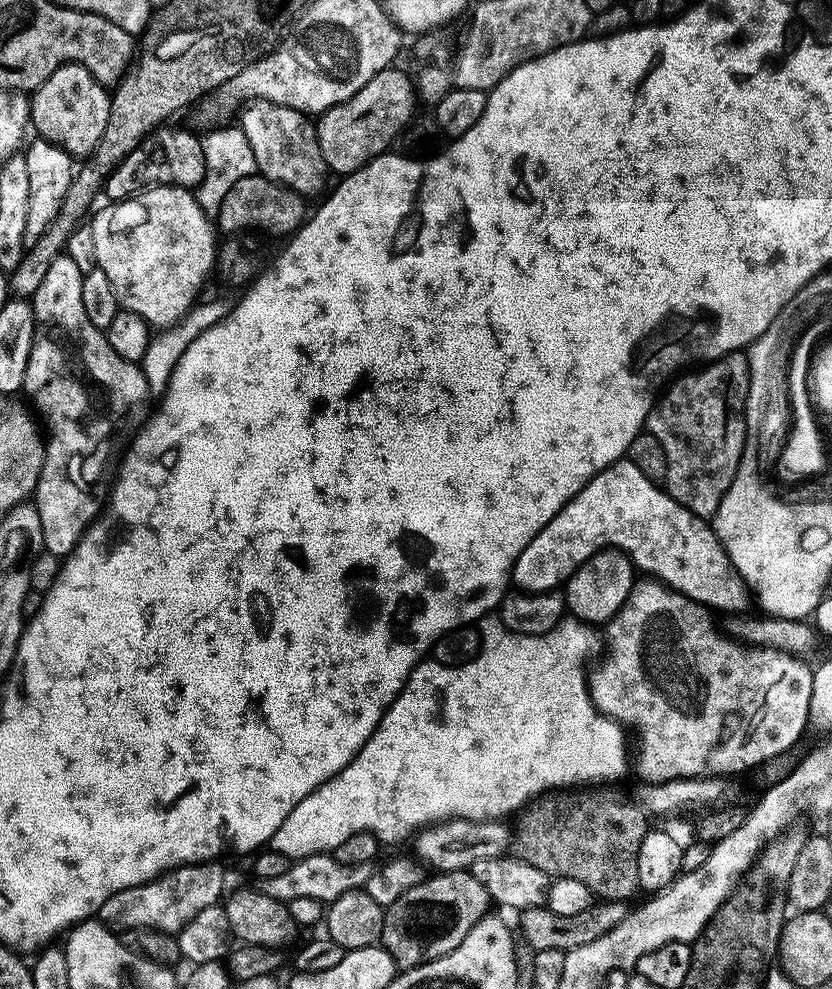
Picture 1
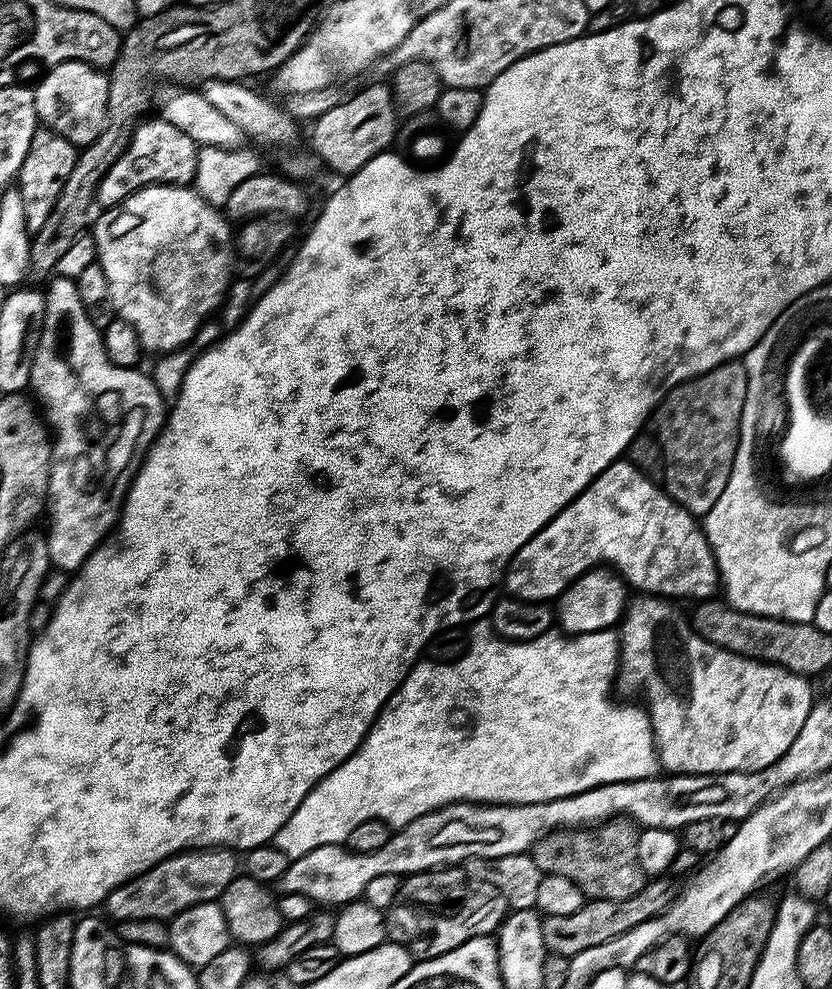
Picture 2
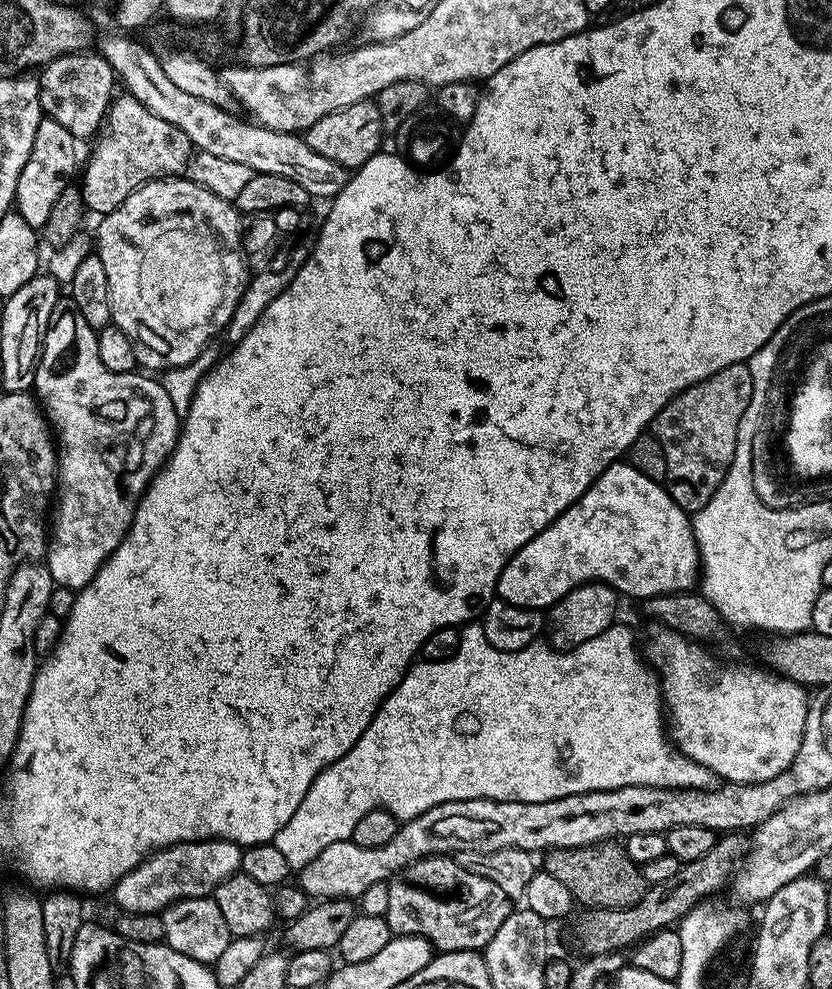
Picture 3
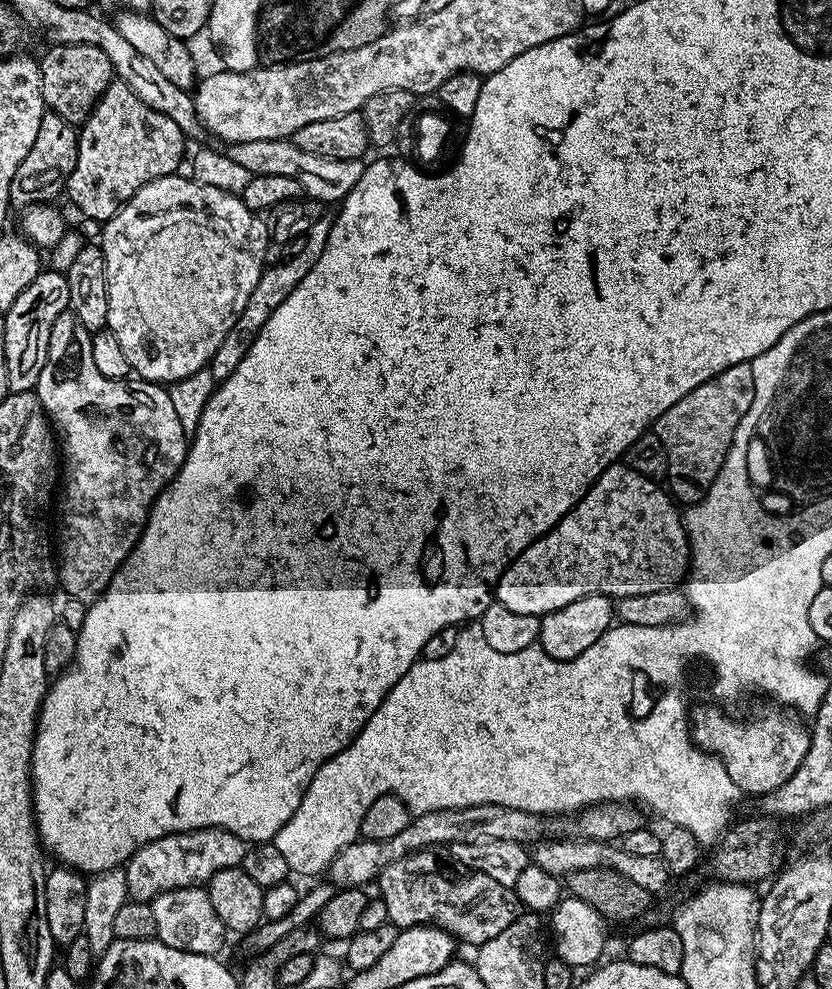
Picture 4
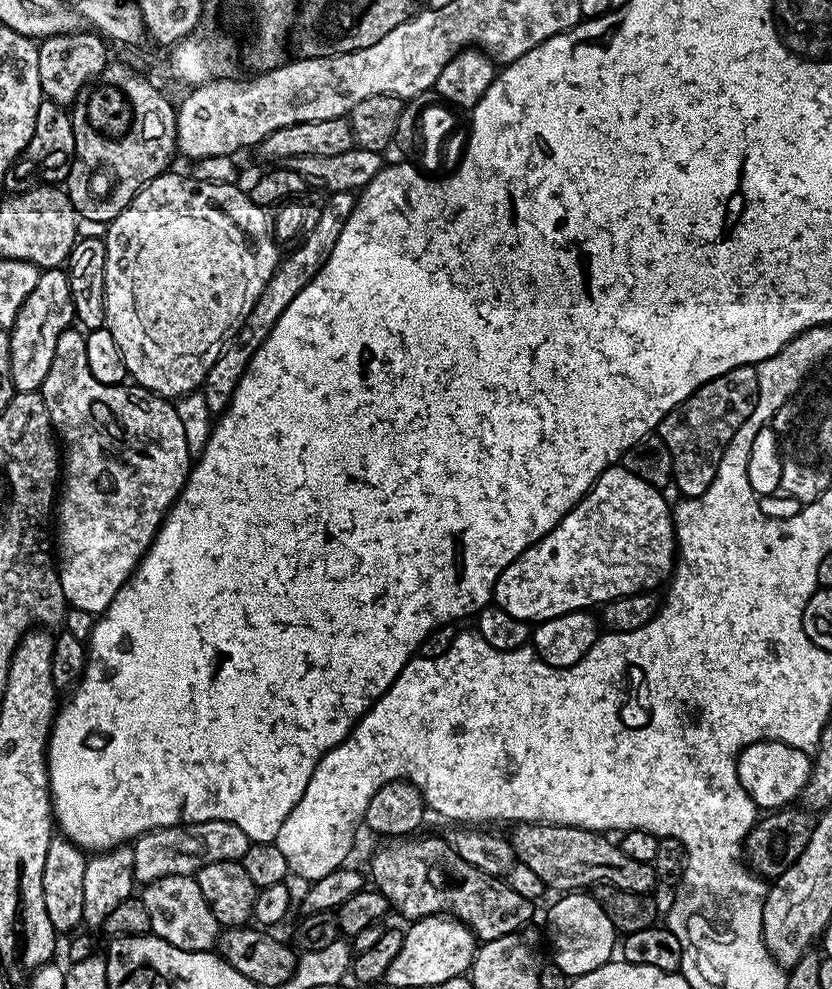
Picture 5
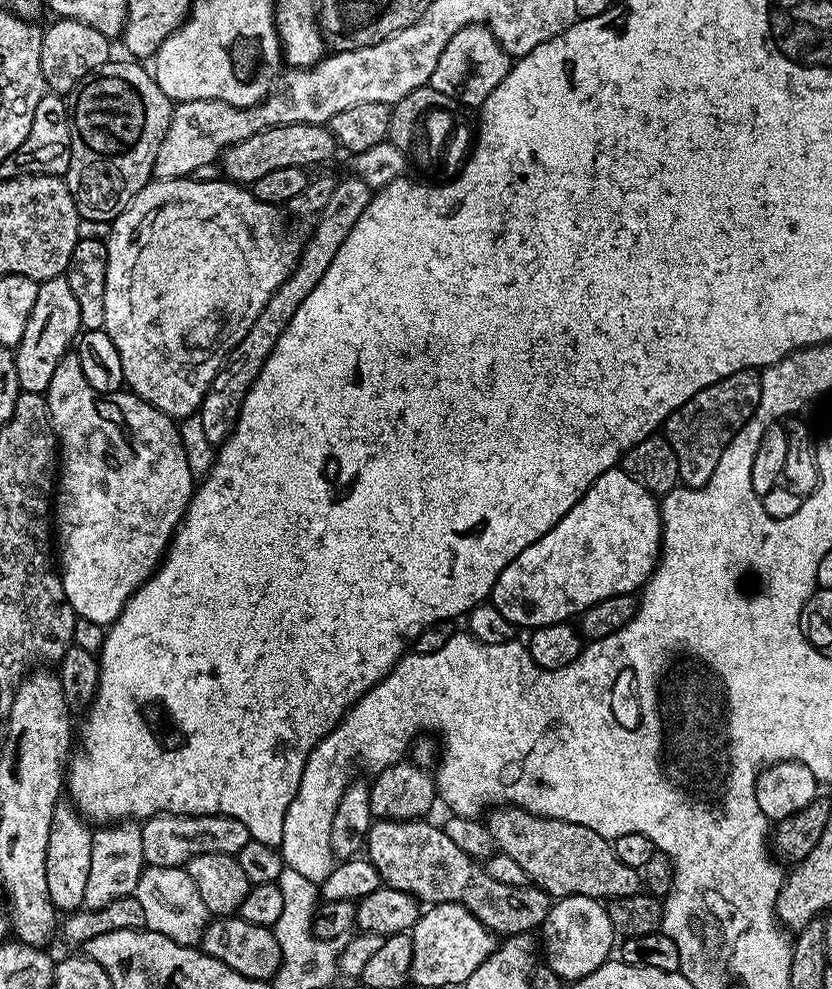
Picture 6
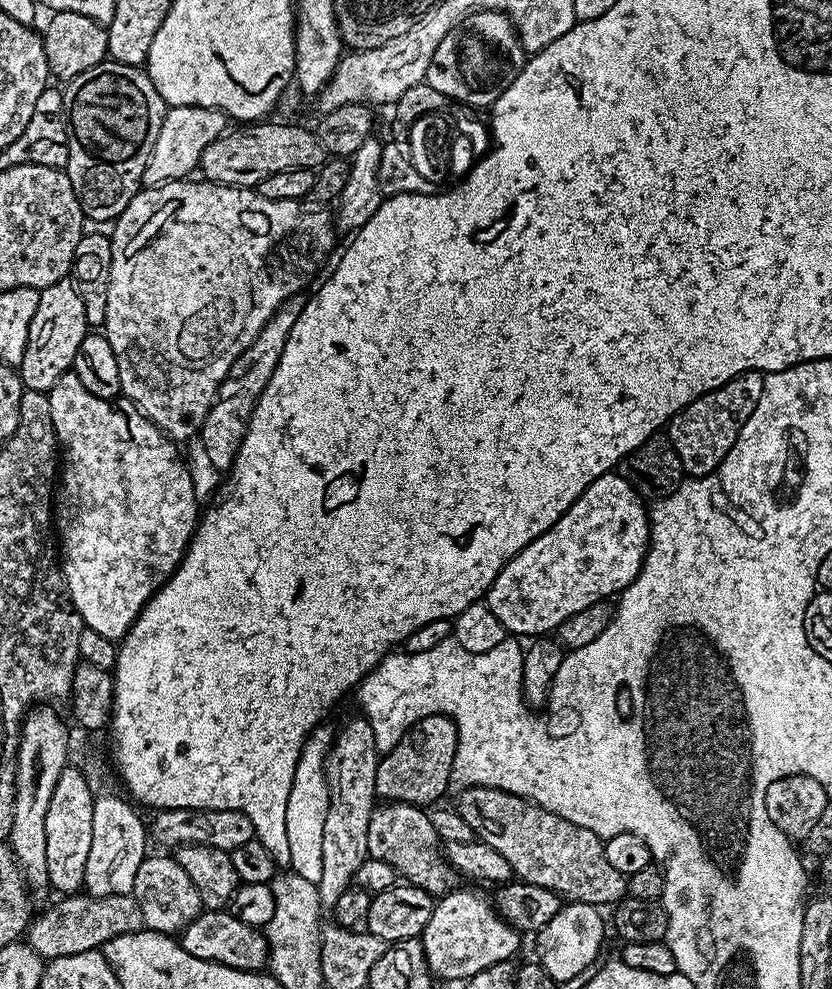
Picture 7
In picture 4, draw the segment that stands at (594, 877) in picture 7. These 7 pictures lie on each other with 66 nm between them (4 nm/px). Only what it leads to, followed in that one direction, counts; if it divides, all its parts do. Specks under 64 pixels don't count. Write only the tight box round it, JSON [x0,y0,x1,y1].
[530,838,672,894]

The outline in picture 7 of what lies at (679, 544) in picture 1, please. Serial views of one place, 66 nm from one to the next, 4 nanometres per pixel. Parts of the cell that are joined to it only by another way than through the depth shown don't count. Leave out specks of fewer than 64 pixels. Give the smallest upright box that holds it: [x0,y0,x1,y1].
[486,471,650,638]

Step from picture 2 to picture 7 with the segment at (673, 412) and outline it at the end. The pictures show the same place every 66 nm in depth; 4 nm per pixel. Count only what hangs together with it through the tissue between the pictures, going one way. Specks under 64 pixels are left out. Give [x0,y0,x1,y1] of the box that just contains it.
[666,372,764,477]

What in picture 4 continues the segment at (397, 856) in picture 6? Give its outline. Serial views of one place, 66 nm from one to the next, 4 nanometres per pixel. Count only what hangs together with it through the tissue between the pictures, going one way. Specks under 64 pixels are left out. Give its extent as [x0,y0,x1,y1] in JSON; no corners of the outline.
[378,851,522,946]

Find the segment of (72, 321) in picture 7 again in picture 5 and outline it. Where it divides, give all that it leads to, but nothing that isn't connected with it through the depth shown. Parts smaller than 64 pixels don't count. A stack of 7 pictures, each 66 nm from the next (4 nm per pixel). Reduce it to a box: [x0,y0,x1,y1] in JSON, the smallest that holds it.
[10,267,75,392]

